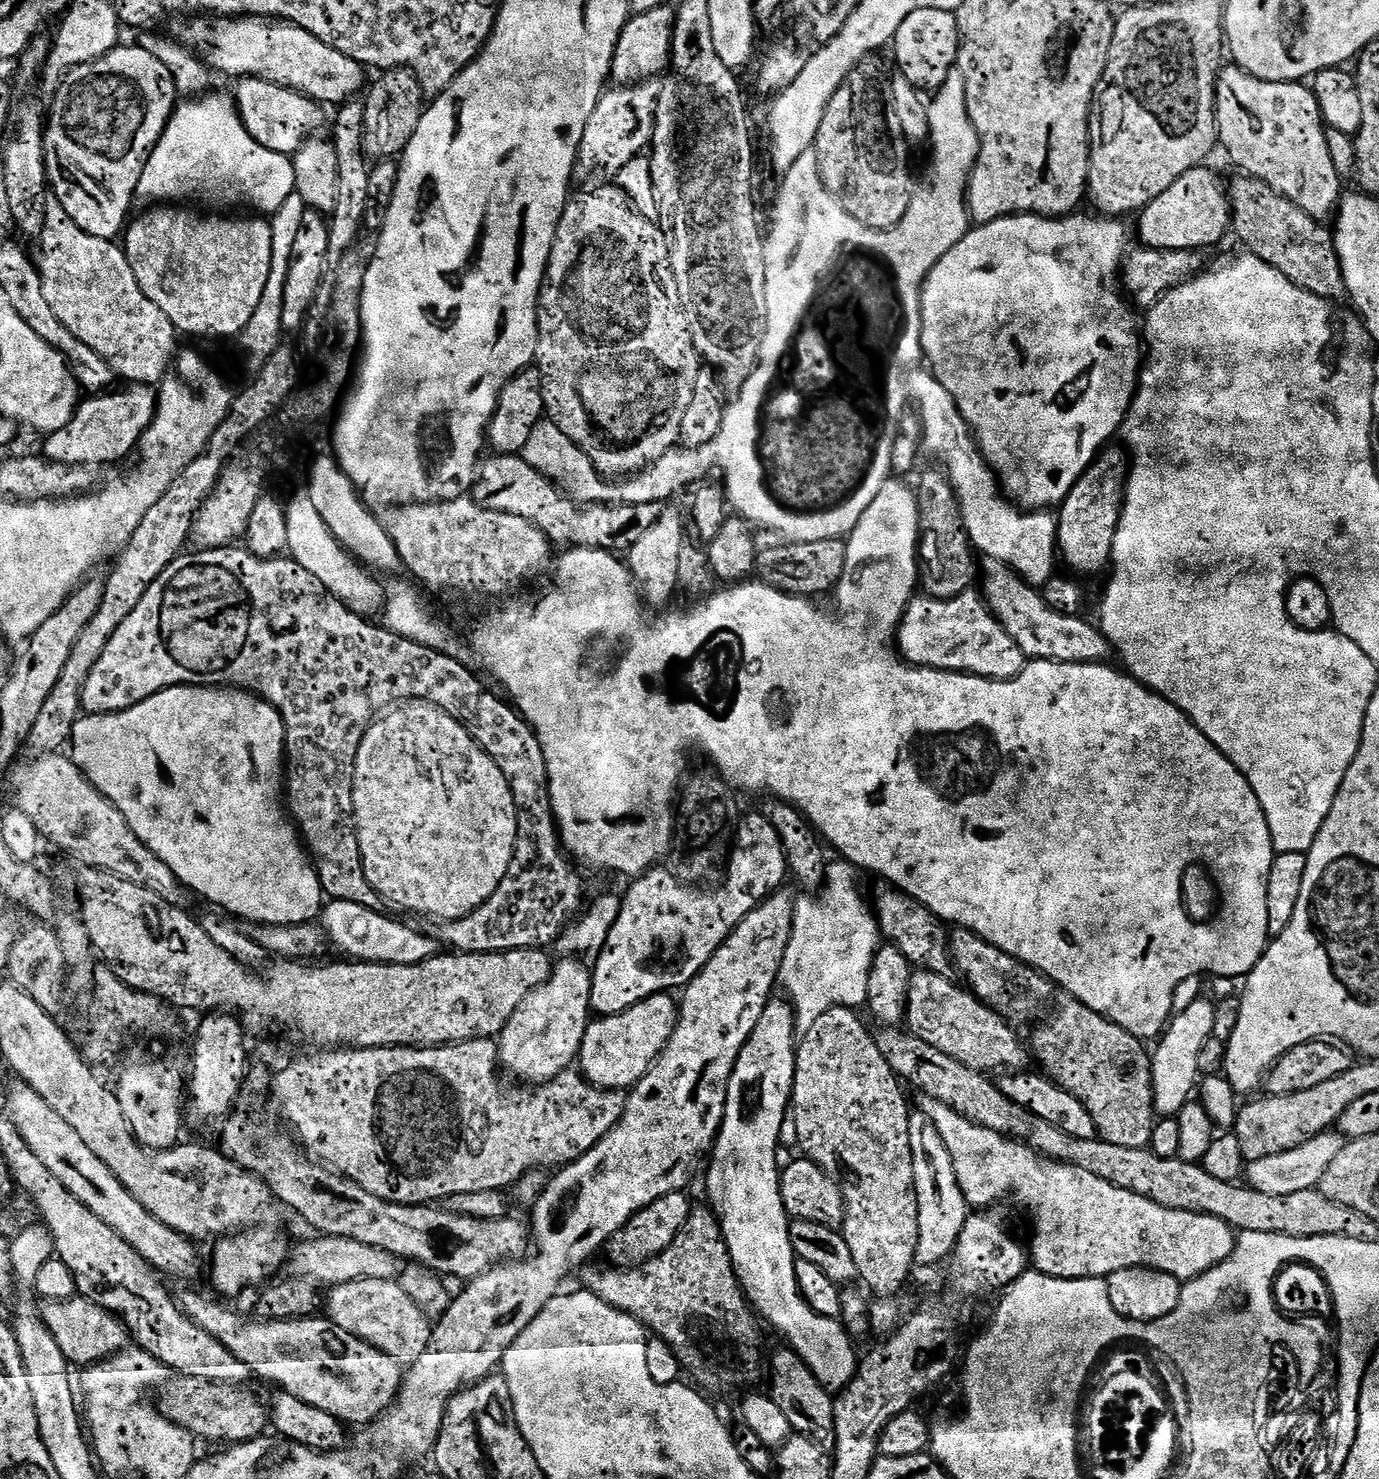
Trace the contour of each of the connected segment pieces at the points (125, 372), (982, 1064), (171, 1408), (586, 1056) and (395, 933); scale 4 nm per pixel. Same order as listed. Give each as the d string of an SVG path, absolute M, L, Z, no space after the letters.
M55 198L47 201L44 232L38 237L38 244L42 294L46 294L46 302L50 302L58 322L78 342L86 342L94 354L109 361L121 381L159 385L168 368L170 372L173 367L178 333L170 318L142 294L123 247L103 236L86 234Z
M913 971L912 989L908 995L907 1031L922 1038L922 1042L930 1042L934 1050L942 1050L950 1058L962 1062L962 1066L970 1066L970 1070L978 1070L985 1074L1023 1073L1030 1064L1030 1052L1025 1041L992 1008L987 1008L981 1000L967 987L958 985L948 976L940 976L936 972Z
M176 1376L160 1385L160 1397L154 1400L154 1404L167 1420L182 1426L201 1441L225 1440L228 1446L245 1444L247 1440L265 1435L270 1428L269 1405L254 1389L248 1387L244 1384L223 1384L217 1380Z
M668 994L652 996L617 1016L601 1016L589 1023L580 1047L578 1068L589 1082L609 1090L631 1089L652 1069L661 1050L672 1037L678 1004Z
M332 900L323 909L322 927L328 934L331 947L341 948L345 957L356 962L369 964L417 964L433 955L433 941L427 939L415 927L407 928L396 920L384 916L383 911L372 912L366 906L346 902L345 900Z

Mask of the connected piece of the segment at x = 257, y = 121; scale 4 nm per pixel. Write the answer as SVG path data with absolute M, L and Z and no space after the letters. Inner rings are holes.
M244 78L239 81L240 89L234 92L240 119L254 137L266 150L291 157L305 140L309 139L320 128L321 105L312 101L309 96L271 84L265 80Z

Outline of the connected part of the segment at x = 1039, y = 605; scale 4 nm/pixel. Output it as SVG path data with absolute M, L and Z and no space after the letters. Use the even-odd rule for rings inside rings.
M983 557L982 595L1000 625L1018 642L1025 657L1034 660L1056 660L1059 664L1098 664L1109 659L1108 637L1095 623L1087 624L1079 615L1068 616L1054 610L1039 587L1033 586L998 558Z

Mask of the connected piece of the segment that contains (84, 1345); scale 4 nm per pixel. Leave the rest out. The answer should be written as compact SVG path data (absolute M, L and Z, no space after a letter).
M75 1295L69 1300L49 1300L41 1303L39 1319L58 1342L58 1350L68 1359L69 1365L91 1366L101 1360L115 1356L117 1352L129 1347L128 1329L112 1312L107 1312L98 1302L90 1302L85 1296Z

